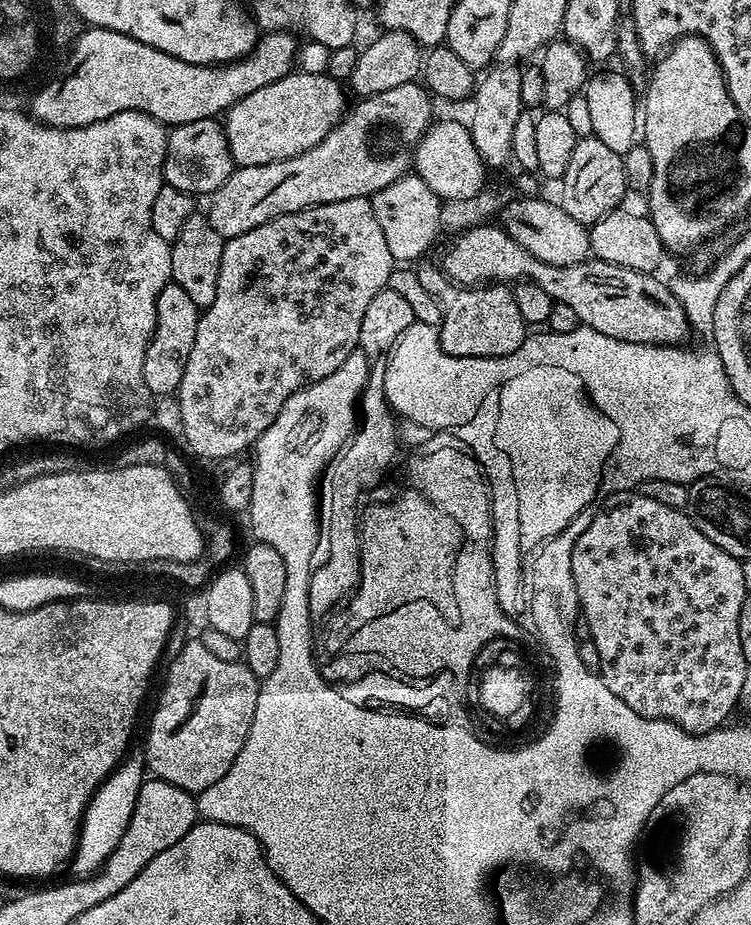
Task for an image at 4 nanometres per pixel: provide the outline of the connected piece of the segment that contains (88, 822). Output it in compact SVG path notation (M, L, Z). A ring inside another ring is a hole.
M129 749L115 771L100 784L93 794L87 810L81 817L80 835L77 837L77 848L72 855L72 874L78 878L87 878L101 870L110 854L121 842L122 834L129 825L133 814L134 802L137 801L138 790L146 779L147 764L143 749Z

